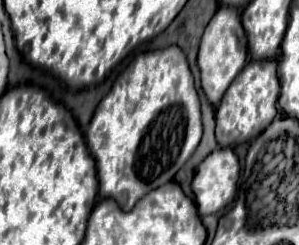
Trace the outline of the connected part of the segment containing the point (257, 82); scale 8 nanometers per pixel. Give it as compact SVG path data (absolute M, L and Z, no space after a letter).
M250 60L238 74L238 80L230 84L226 96L222 96L222 102L216 106L216 140L220 146L236 146L244 140L252 140L276 118L276 100L280 94L276 68L276 60Z

